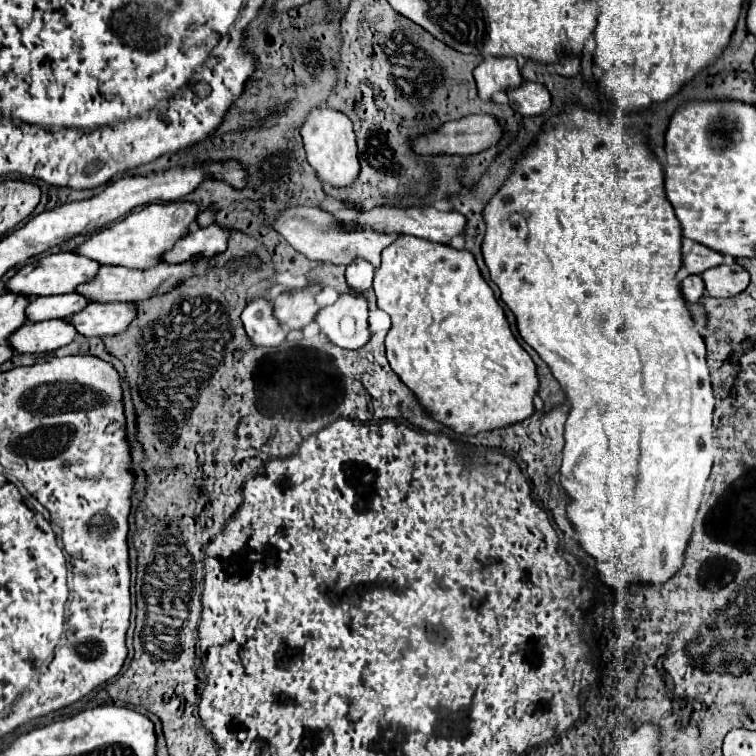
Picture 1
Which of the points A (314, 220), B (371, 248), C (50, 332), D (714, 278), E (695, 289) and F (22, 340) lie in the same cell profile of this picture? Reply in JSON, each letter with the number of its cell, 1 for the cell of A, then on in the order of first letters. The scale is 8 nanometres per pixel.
{"A":1,"B":1,"C":2,"D":3,"E":4,"F":2}

